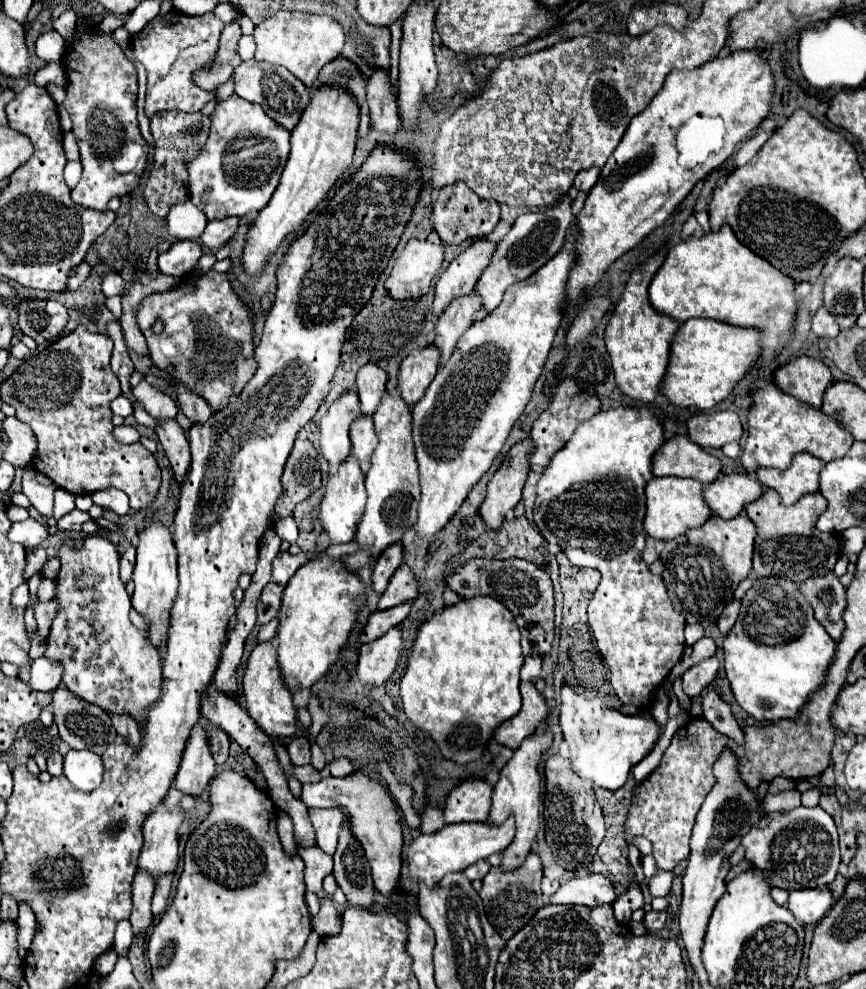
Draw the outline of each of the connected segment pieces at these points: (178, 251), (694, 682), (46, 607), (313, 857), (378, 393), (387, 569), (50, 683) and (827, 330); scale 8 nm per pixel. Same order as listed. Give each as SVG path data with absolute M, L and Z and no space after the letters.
M178 241L170 247L170 251L158 257L158 267L162 275L184 277L194 269L202 255L202 247L196 241Z
M708 657L700 663L696 663L694 667L690 667L684 675L682 675L682 687L684 691L694 697L694 695L702 695L702 691L714 683L716 675L720 669L720 661L718 657Z
M46 601L46 603L40 603L34 611L36 615L36 621L38 621L38 633L40 637L48 637L48 631L50 631L50 619L54 619L52 615L56 613L56 603L54 601Z
M298 847L298 853L302 861L306 863L304 877L306 877L306 887L312 893L322 891L322 879L332 873L332 855L326 855L320 847Z
M366 365L360 369L356 377L358 397L360 397L360 411L362 415L372 415L380 405L382 393L386 391L386 373L376 365Z
M400 541L382 551L382 555L378 559L378 565L376 565L374 573L372 573L372 585L374 585L374 591L378 595L384 593L390 577L402 565L402 561L404 561L404 547L402 547Z
M44 657L32 661L30 665L30 679L28 685L32 685L34 691L54 691L62 681L62 667L54 661L48 661Z
M820 307L812 319L812 331L818 335L818 337L836 337L840 333L838 329L838 323L834 321L834 317L824 309Z

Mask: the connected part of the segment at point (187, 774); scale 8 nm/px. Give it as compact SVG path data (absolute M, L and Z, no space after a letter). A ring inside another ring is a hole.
M194 725L190 737L186 741L182 763L176 773L176 787L192 797L200 795L202 789L212 781L216 775L216 763L212 759L212 751L208 745L208 737L204 727Z

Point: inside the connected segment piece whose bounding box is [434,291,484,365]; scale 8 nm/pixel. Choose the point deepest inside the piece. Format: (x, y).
(462, 312)

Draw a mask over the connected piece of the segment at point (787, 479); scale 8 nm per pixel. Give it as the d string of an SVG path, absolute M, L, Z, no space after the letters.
M798 453L786 471L760 469L756 471L756 479L760 479L762 485L778 491L784 505L792 505L802 495L818 491L822 467L824 467L822 459L816 459L814 455L808 453Z

